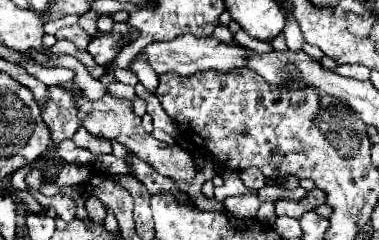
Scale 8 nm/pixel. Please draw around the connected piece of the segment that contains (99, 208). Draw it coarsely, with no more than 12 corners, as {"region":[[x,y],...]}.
{"region":[[96,195],[86,199],[94,223],[104,223],[106,205]]}

